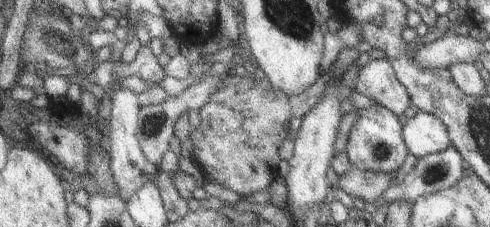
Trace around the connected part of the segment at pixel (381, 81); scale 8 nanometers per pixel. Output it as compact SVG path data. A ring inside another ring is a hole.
M386 58L368 62L354 78L352 89L397 116L411 105L407 89L398 81L393 65Z

